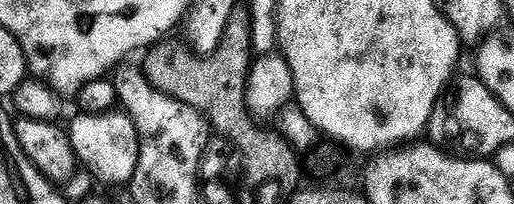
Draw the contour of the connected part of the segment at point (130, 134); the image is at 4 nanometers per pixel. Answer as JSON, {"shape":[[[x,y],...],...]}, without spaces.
{"shape":[[[125,112],[108,114],[79,113],[78,119],[68,126],[72,148],[79,163],[98,182],[106,186],[125,187],[132,180],[138,163],[138,133]]]}

